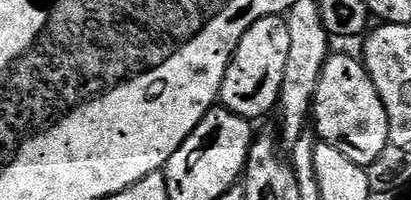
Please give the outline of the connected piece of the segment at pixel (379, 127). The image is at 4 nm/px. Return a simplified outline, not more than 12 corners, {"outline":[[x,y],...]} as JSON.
{"outline":[[329,54],[312,99],[319,142],[367,169],[389,147],[363,62]]}

